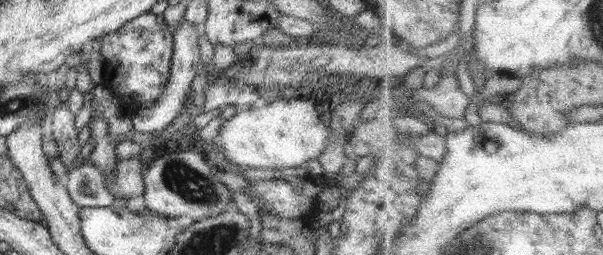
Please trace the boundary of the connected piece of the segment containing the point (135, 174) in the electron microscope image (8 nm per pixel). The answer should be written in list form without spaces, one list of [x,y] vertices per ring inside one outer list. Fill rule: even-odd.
[[[135,155],[130,159],[123,158],[115,166],[114,177],[106,180],[106,187],[111,194],[115,198],[125,197],[126,199],[141,196],[145,192],[143,178],[145,166],[139,156]]]

